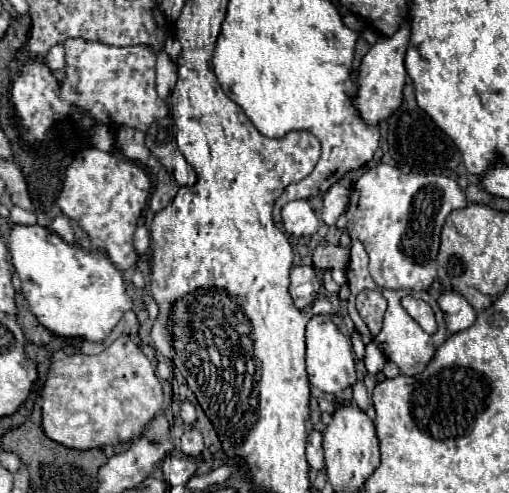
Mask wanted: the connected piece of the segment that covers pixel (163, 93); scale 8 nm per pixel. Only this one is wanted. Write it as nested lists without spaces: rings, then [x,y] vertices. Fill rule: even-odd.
[[[161,51],[157,57],[157,93],[161,99],[165,99],[171,91],[173,85],[177,83],[177,67],[171,61],[171,57]]]

